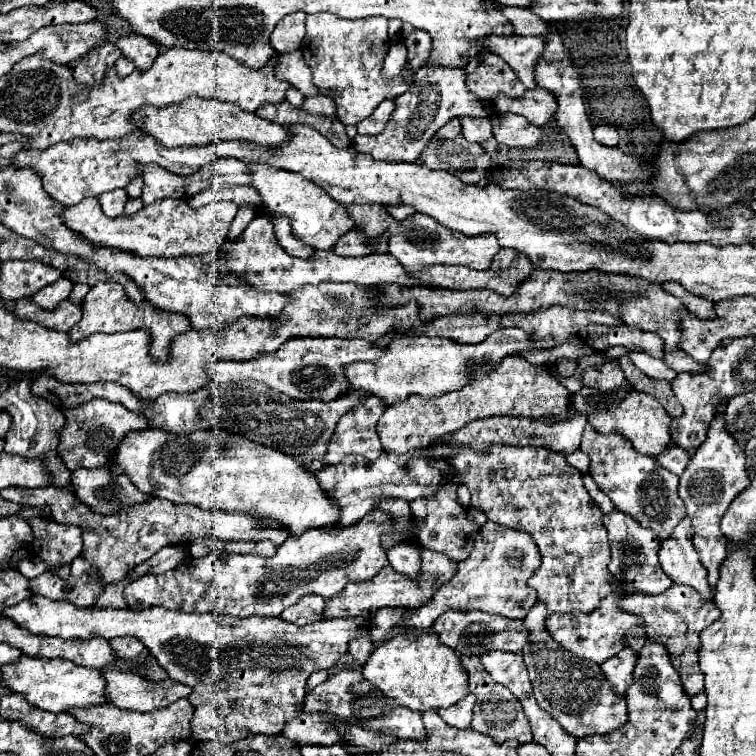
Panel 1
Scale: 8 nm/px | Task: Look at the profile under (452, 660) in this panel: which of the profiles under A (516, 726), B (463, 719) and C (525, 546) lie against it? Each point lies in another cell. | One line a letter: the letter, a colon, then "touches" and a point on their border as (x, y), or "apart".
A: touches (467, 674)
B: touches (455, 703)
C: touches (419, 631)

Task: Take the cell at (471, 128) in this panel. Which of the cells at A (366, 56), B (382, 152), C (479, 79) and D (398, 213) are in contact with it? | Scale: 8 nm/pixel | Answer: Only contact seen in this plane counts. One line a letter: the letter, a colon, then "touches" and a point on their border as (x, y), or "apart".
A: apart
B: touches (474, 116)
C: apart
D: apart

